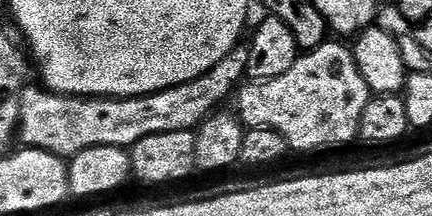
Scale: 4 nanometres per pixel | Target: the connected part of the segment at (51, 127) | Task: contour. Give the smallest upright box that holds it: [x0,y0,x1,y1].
[18,43,250,159]

